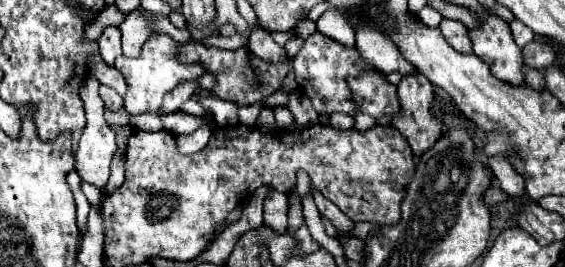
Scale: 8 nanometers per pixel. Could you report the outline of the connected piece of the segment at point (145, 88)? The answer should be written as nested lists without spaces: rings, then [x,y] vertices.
[[[153,34],[141,54],[137,58],[127,58],[127,56],[119,56],[115,60],[115,68],[125,76],[127,80],[127,86],[129,86],[129,92],[125,94],[125,110],[129,114],[145,114],[145,112],[151,112],[155,116],[165,116],[165,112],[161,110],[161,102],[163,102],[163,96],[169,94],[177,84],[181,82],[193,82],[193,80],[199,80],[203,74],[207,74],[207,68],[199,62],[195,64],[185,64],[179,60],[179,48],[181,44],[175,42],[171,36],[167,34]]]

